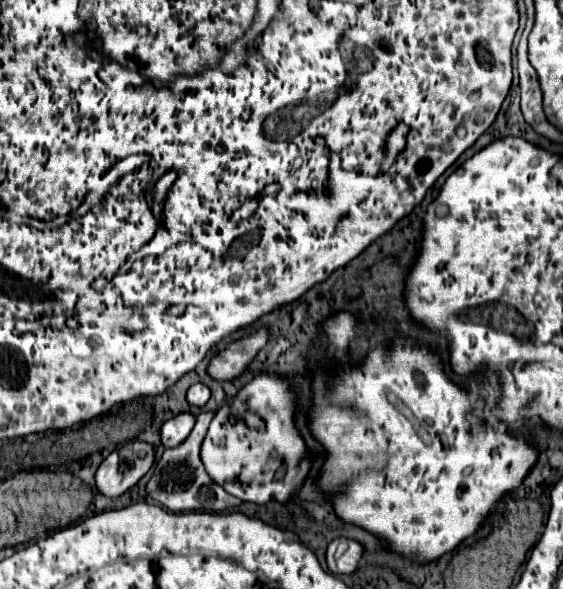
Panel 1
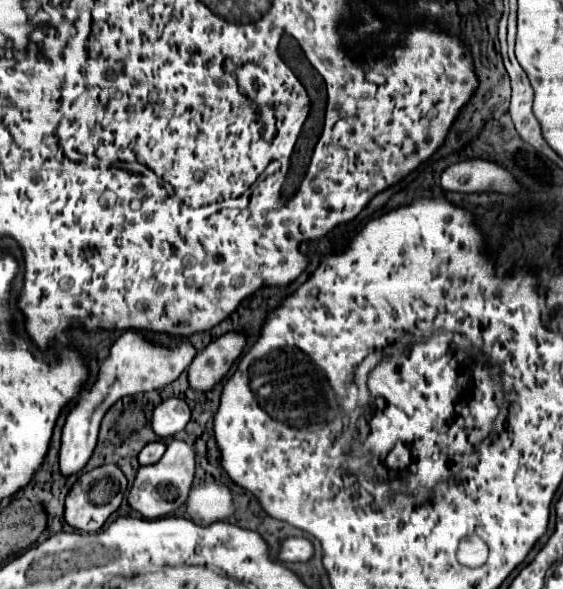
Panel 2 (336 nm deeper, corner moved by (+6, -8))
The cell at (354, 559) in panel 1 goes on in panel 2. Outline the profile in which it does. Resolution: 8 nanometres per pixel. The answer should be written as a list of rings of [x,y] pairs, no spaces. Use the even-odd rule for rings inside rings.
[[[286,538],[280,542],[280,562],[306,562],[312,558],[312,544],[306,538]]]

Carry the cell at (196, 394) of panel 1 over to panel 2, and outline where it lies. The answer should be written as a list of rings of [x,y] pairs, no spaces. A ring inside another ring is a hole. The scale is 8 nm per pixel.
[[[180,398],[160,402],[152,412],[152,430],[160,438],[170,438],[186,428],[190,422],[190,408]]]

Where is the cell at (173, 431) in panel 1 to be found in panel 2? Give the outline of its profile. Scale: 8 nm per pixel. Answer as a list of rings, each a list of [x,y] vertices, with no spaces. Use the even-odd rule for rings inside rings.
[[[150,442],[142,448],[142,452],[138,454],[138,462],[142,466],[148,466],[148,464],[154,464],[162,454],[166,452],[166,446],[162,442]]]

